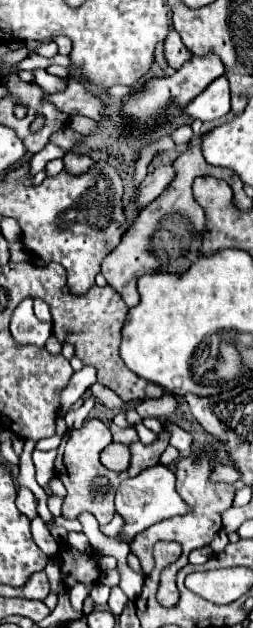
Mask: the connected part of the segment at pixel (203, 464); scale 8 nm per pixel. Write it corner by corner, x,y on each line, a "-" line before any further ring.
188,454
184,458
178,460
176,466
176,492
184,498
184,502
190,506
192,512
182,514
182,516
174,516
168,520
162,520
154,526
148,526
146,530
142,530
142,534
138,534
134,538
132,550
134,554
140,558
142,570
144,574
150,574
154,568
154,544
158,540
174,540
182,546
182,556
170,564
160,578
160,590
158,590
158,600
164,606
174,606
178,602
178,588
176,588
176,570
180,570
186,562
188,562
188,554
194,548
202,548
202,544
210,544
212,538
220,532
222,522
220,522
220,514
232,506
232,498
234,498
234,486
232,484
210,484
208,482
208,474
210,474
210,462
212,456
210,454

